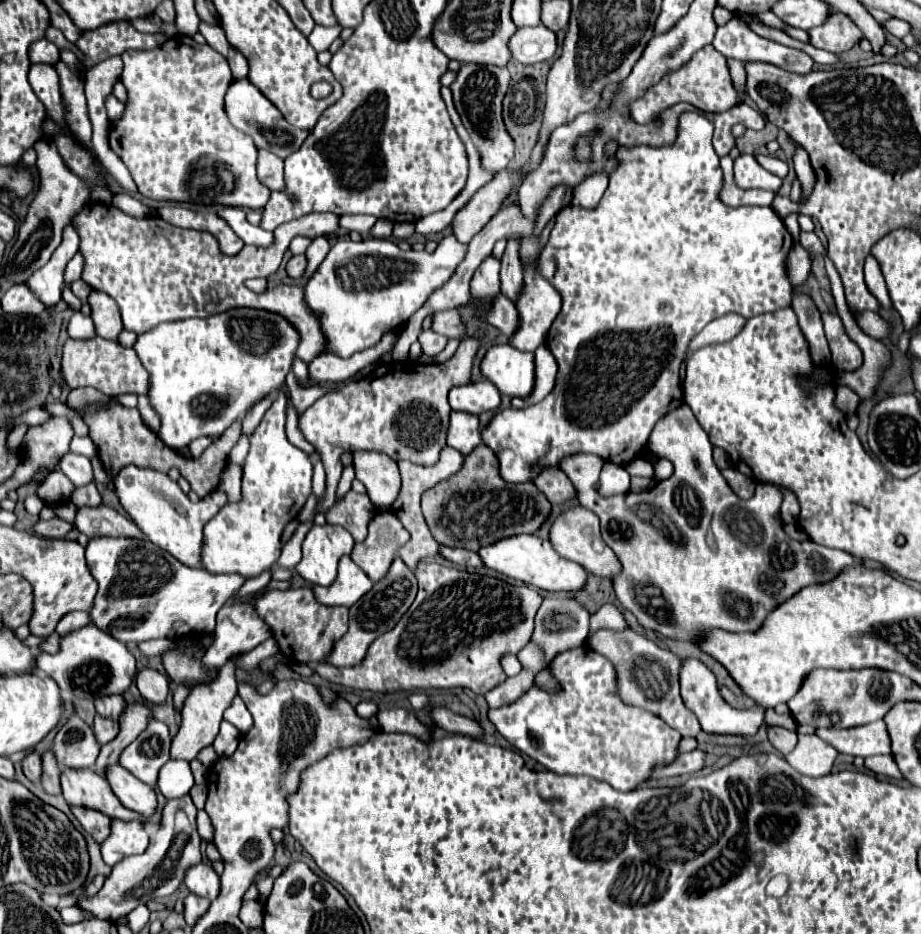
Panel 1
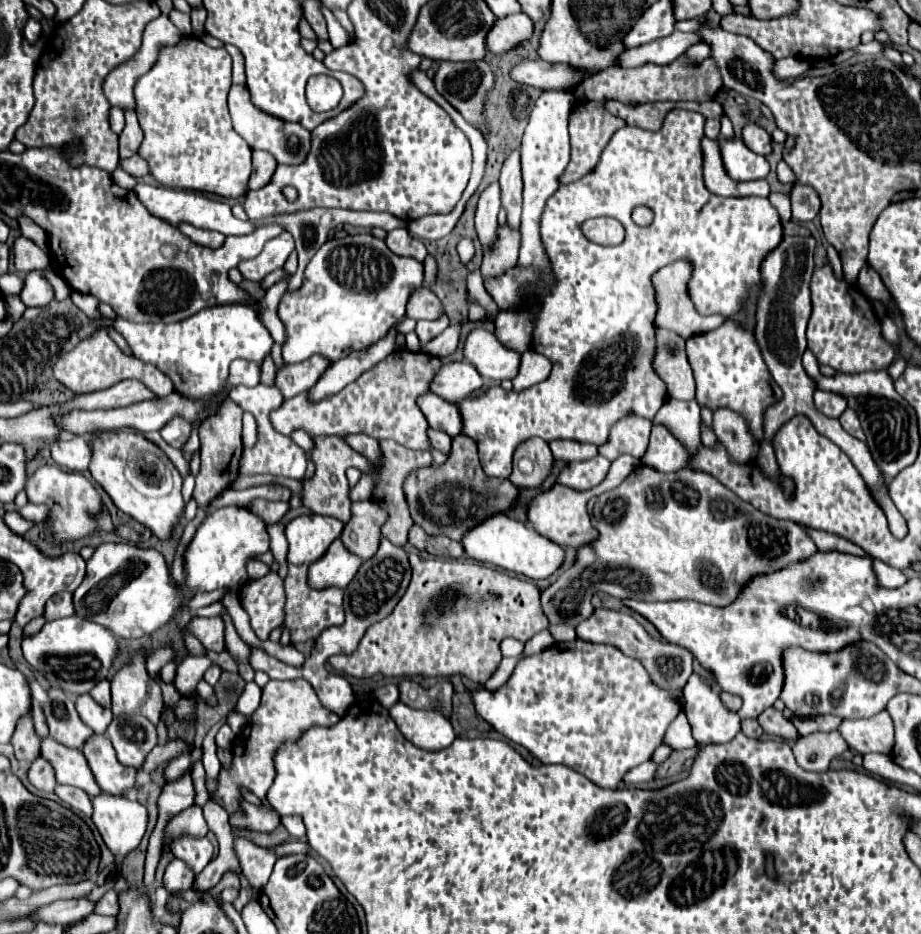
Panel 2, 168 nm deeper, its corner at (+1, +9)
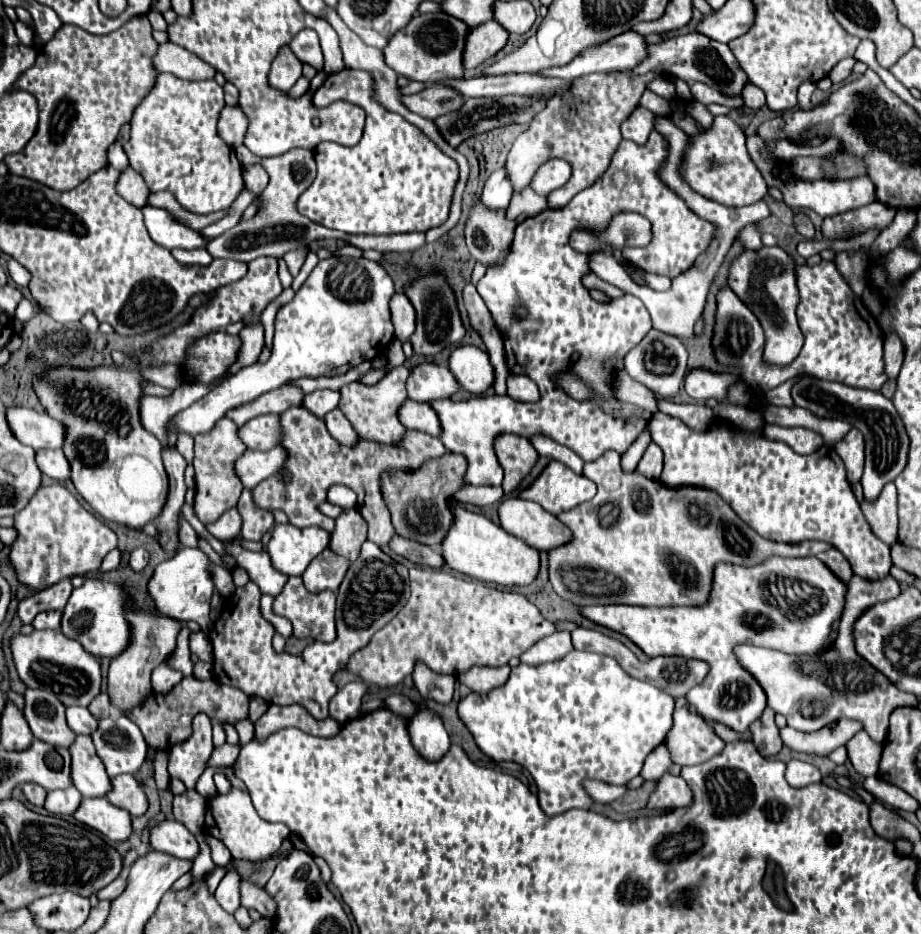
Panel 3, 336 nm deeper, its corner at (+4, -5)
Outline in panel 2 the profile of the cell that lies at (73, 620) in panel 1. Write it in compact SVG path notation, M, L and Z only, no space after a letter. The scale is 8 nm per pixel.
M56 594L46 602L46 608L44 608L46 620L58 620L58 618L66 618L72 614L74 614L72 594Z

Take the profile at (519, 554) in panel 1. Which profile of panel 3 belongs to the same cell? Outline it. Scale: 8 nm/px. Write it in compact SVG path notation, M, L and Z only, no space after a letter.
M457 506L455 516L457 520L453 524L453 530L449 530L447 540L443 540L443 554L449 568L467 574L475 580L493 582L501 586L527 586L537 580L541 568L539 550L527 546L513 534L503 532L501 526L493 524L489 518L481 514Z

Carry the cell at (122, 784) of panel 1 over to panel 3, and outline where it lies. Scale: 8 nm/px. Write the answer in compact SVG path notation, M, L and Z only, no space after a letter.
M77 736L71 746L71 758L73 786L83 798L103 798L111 792L111 780L107 778L105 766L95 752L91 736Z

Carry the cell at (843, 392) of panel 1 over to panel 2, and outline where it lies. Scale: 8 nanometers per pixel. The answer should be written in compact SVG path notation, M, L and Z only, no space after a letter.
M818 390L814 402L816 402L816 410L820 410L828 418L840 418L840 414L846 410L846 400L834 392Z

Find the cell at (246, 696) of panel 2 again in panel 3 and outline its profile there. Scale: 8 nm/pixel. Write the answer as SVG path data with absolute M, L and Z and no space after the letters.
M249 718L239 720L239 722L235 724L235 730L239 732L239 740L241 740L241 744L247 744L247 742L253 740L253 722L251 722Z

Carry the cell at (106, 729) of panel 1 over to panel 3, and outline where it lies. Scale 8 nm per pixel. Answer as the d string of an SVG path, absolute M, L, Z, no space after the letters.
M67 708L67 724L75 734L93 734L99 726L87 708Z

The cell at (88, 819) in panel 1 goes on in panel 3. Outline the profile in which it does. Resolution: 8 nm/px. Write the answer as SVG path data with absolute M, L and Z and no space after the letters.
M67 788L67 790L53 790L47 794L45 808L51 814L57 816L71 816L75 814L77 806L81 804L81 794L77 788Z

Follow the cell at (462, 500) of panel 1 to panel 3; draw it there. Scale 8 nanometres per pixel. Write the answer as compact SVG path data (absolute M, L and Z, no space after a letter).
M447 452L445 456L427 462L425 468L419 468L417 472L385 474L383 496L389 506L395 532L403 538L427 544L433 550L441 552L441 544L443 544L449 528L453 526L453 518L455 518L453 508L451 508L451 498L457 490L467 486L465 472L467 472L465 456Z

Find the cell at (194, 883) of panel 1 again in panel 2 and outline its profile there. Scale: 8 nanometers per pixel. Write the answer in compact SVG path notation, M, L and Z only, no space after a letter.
M188 834L174 836L170 842L170 850L176 858L184 860L196 872L204 870L204 866L212 860L212 854L214 854L214 846L210 844L210 840L206 836L196 838L196 836L188 836Z

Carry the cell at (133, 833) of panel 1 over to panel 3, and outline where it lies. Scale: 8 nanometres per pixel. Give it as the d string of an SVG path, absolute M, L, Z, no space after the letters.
M85 798L73 816L80 824L103 834L111 842L125 842L133 832L129 812L109 804L107 798Z

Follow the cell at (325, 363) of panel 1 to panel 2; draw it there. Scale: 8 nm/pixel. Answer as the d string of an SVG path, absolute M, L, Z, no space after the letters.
M312 356L298 364L286 364L276 372L274 386L282 392L284 398L294 398L296 394L308 392L328 368L328 364L330 362L322 356Z

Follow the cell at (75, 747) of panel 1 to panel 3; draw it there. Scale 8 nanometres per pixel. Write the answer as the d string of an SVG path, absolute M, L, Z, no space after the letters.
M25 690L25 718L31 726L31 732L37 740L71 748L77 734L65 722L65 706L53 696L53 692L45 690Z

